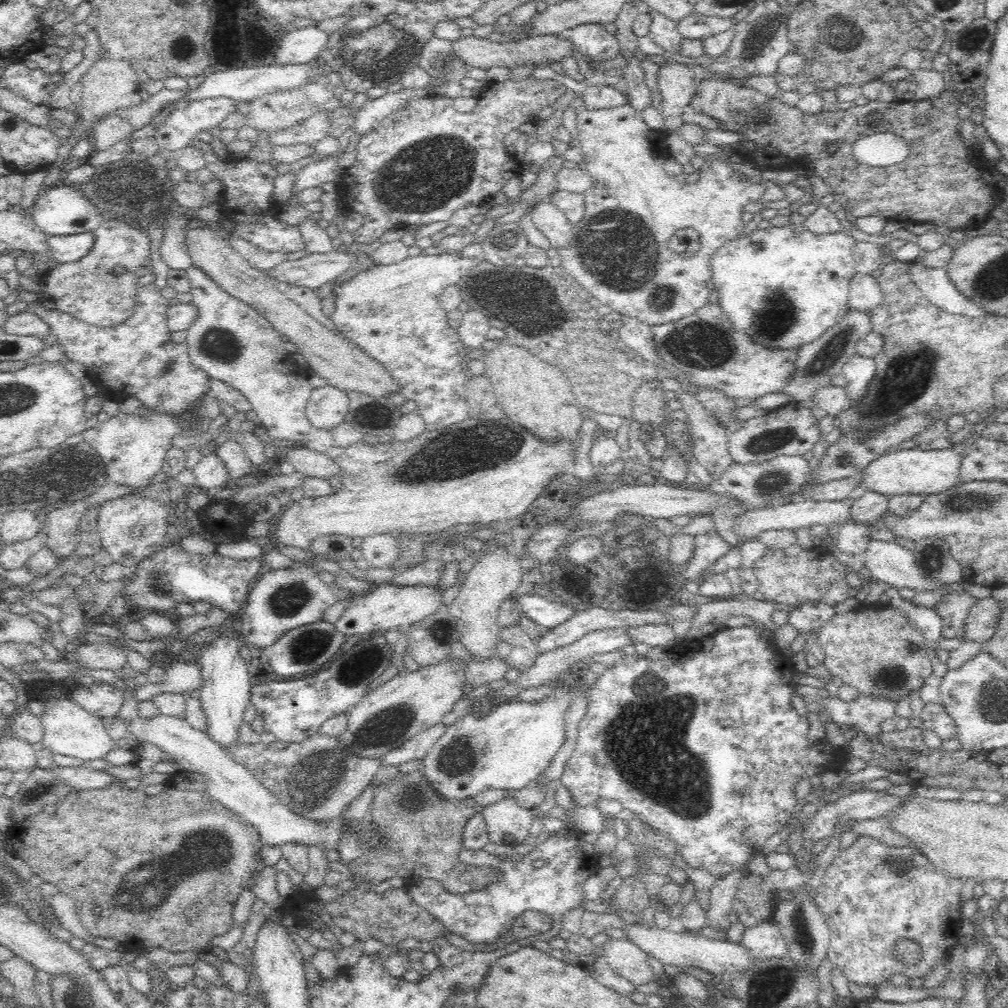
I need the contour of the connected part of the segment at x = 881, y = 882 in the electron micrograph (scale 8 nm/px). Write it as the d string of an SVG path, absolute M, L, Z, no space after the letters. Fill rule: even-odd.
M860 836L852 846L841 850L825 870L814 899L830 927L827 958L832 968L838 968L846 980L872 988L888 982L895 974L924 980L936 966L950 958L954 946L962 940L964 918L961 904L967 895L962 890L962 881L932 865L918 849L888 846L878 839ZM901 939L918 941L922 946L922 959L918 966L904 965L892 957L893 947Z

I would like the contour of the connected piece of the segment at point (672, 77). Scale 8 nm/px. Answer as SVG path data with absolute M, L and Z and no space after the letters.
M672 63L660 67L659 89L662 94L661 113L664 132L678 131L683 124L683 114L690 110L689 102L695 95L696 88L692 80L694 73L688 65Z

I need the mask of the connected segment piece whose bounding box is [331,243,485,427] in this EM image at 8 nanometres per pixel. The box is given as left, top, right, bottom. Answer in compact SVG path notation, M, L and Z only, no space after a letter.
M471 243L459 251L447 251L434 255L408 257L398 264L376 265L368 270L358 271L348 279L332 286L336 294L336 308L332 313L332 323L338 327L354 345L378 362L401 389L398 391L403 401L417 404L416 411L426 426L449 427L468 418L468 405L464 400L466 391L465 368L462 368L464 344L460 339L459 327L452 327L448 314L442 309L443 290L456 285L472 269L485 261L480 243Z

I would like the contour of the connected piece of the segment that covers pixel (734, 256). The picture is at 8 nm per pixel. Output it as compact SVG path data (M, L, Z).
M804 225L756 230L746 238L727 242L711 258L712 282L720 292L720 306L736 328L742 328L763 347L790 349L817 340L849 310L849 286L855 272L853 250L857 241L844 230L817 235Z

